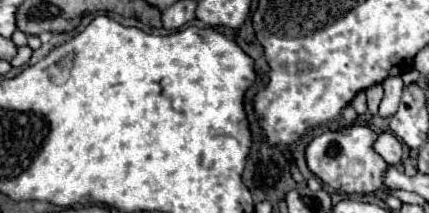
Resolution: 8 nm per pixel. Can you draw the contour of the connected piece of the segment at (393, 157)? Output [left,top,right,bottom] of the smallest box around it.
[375,132,403,166]

